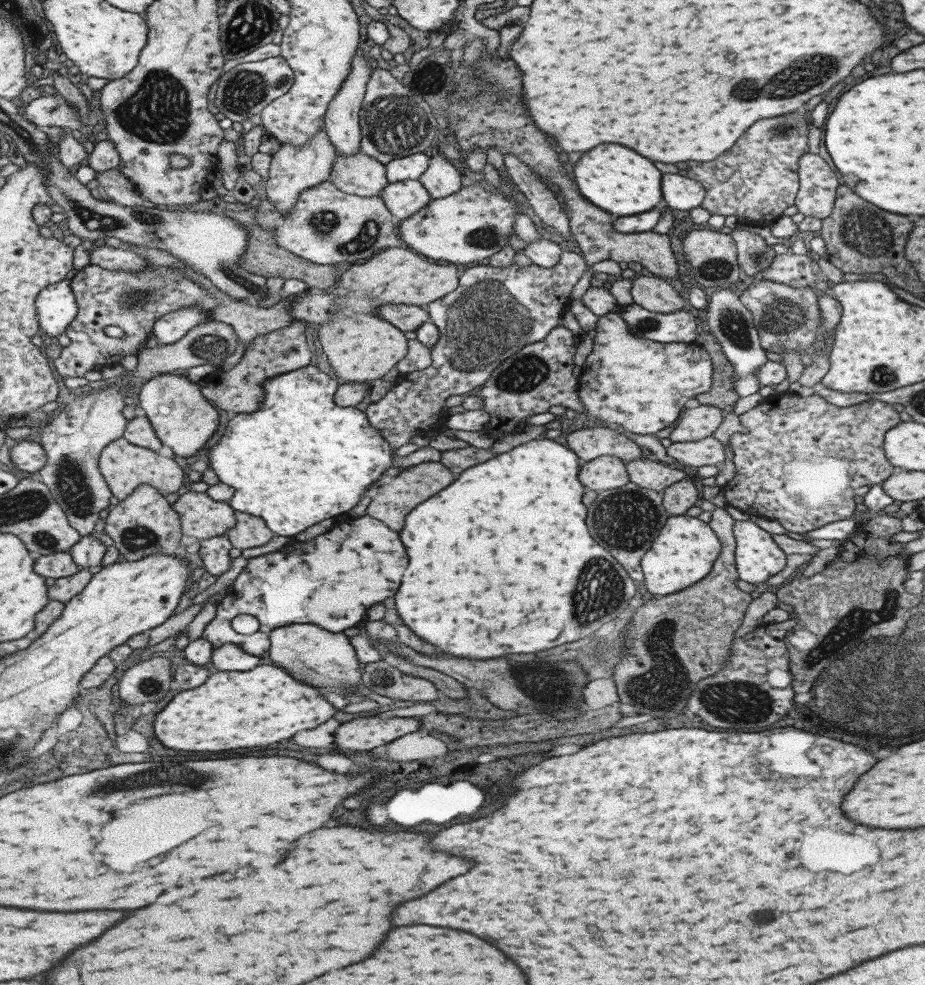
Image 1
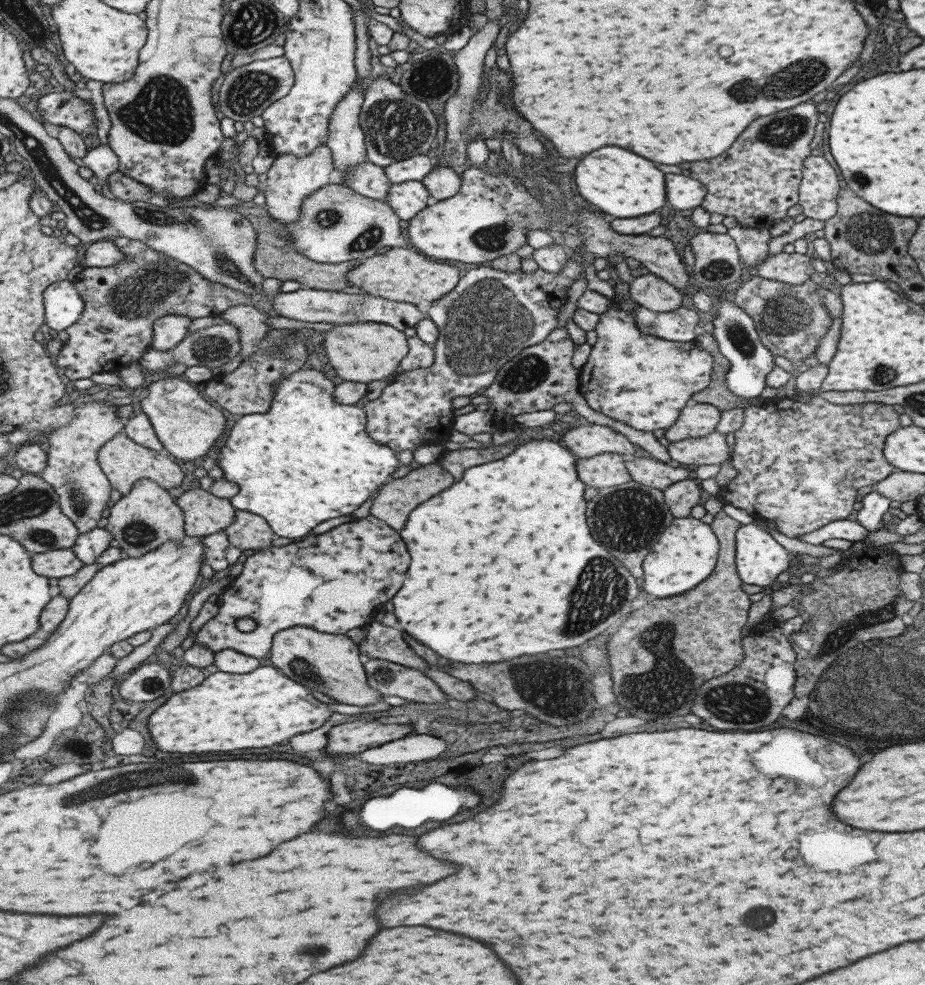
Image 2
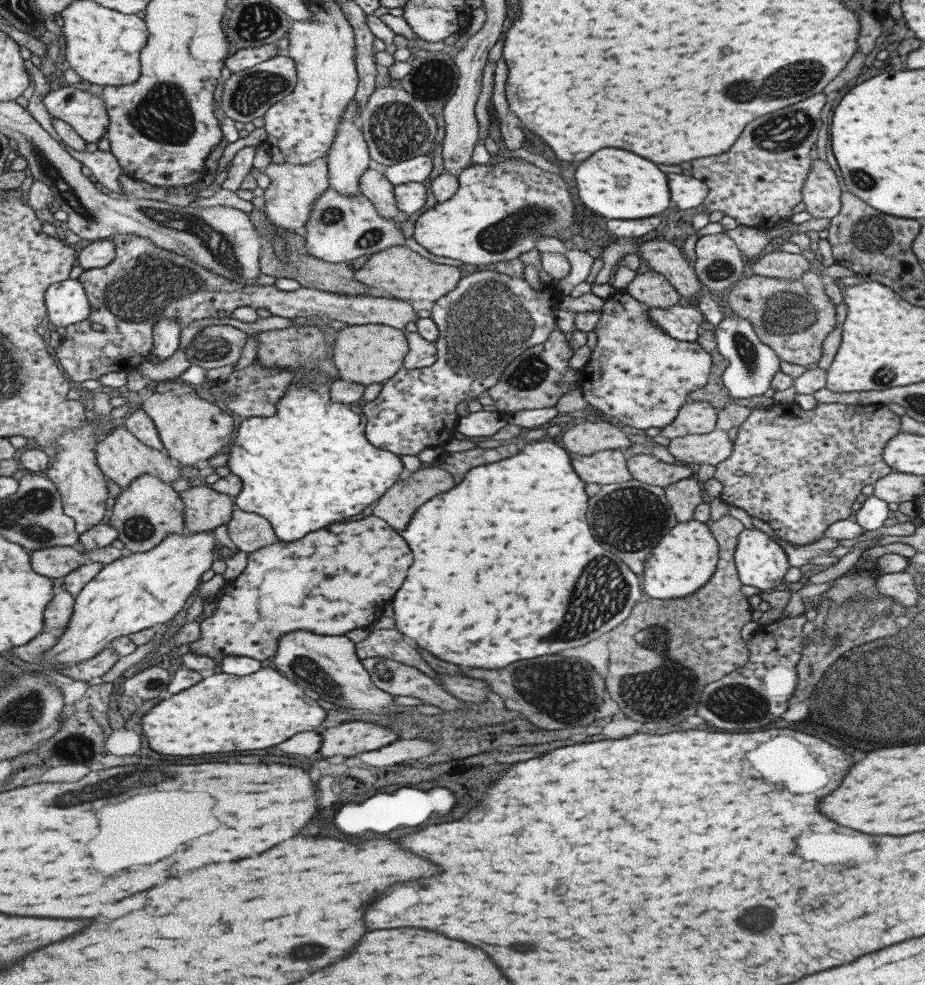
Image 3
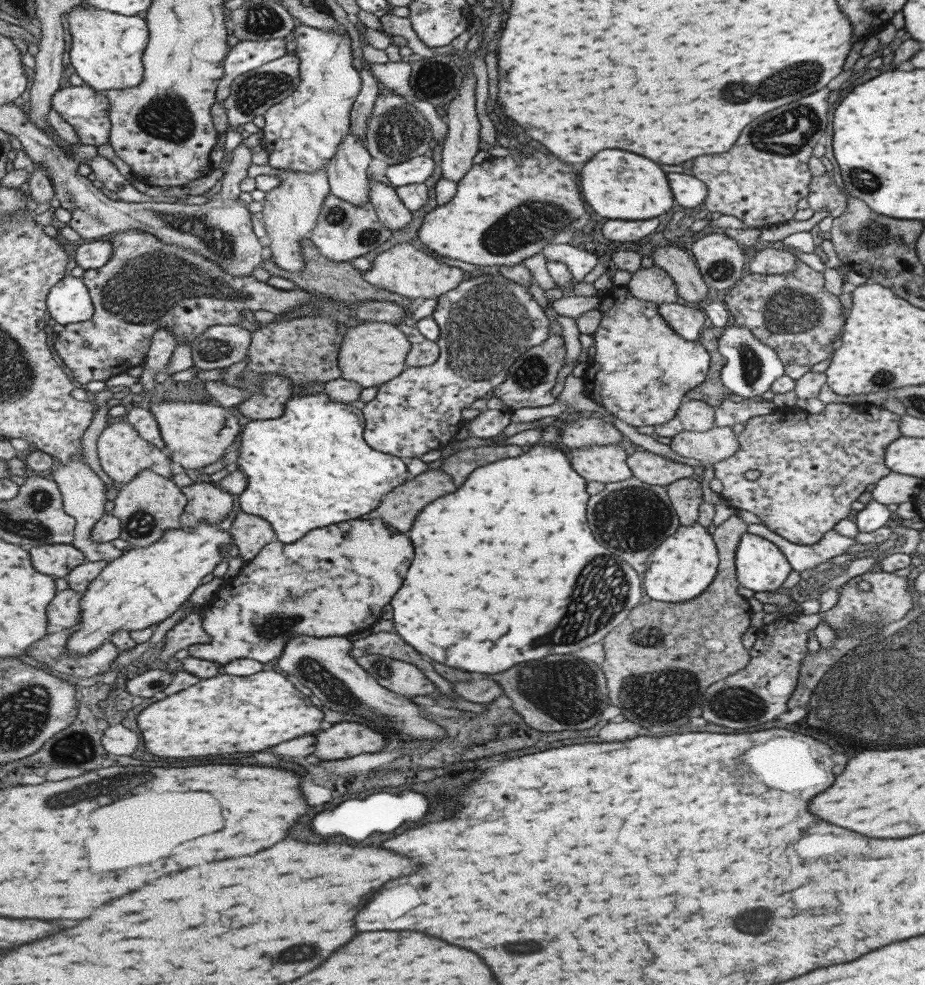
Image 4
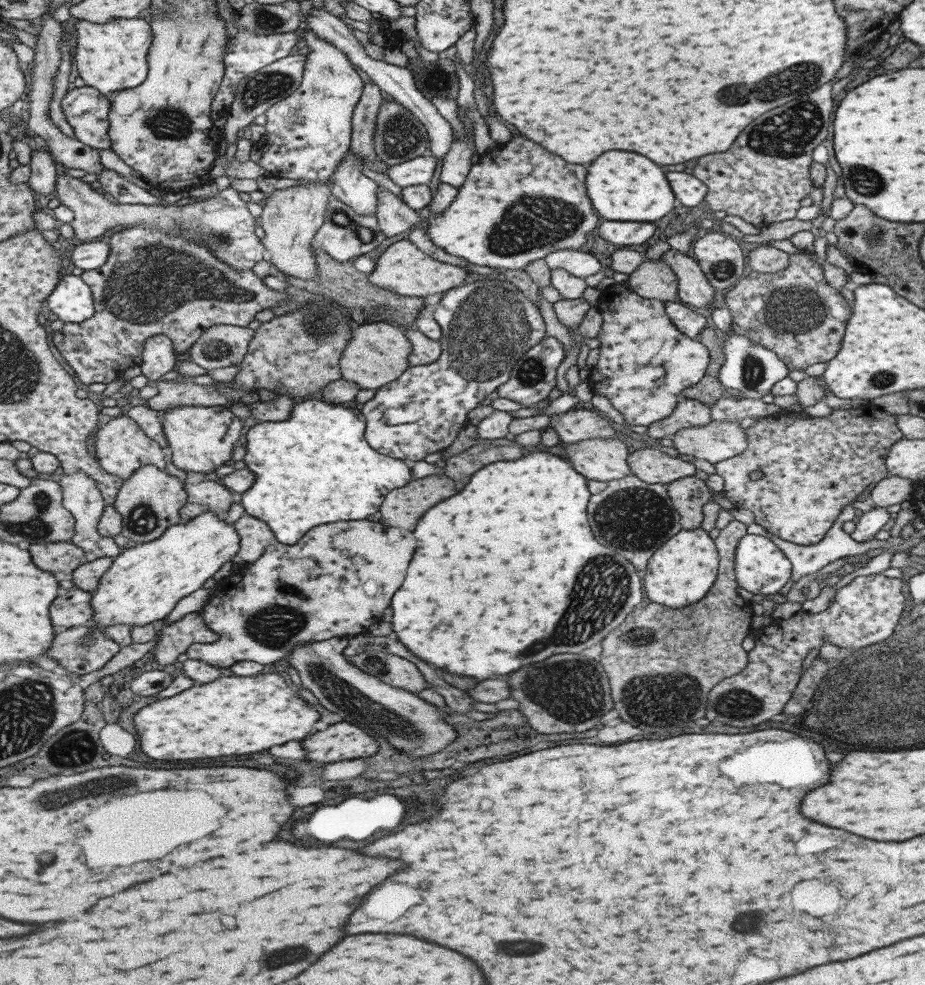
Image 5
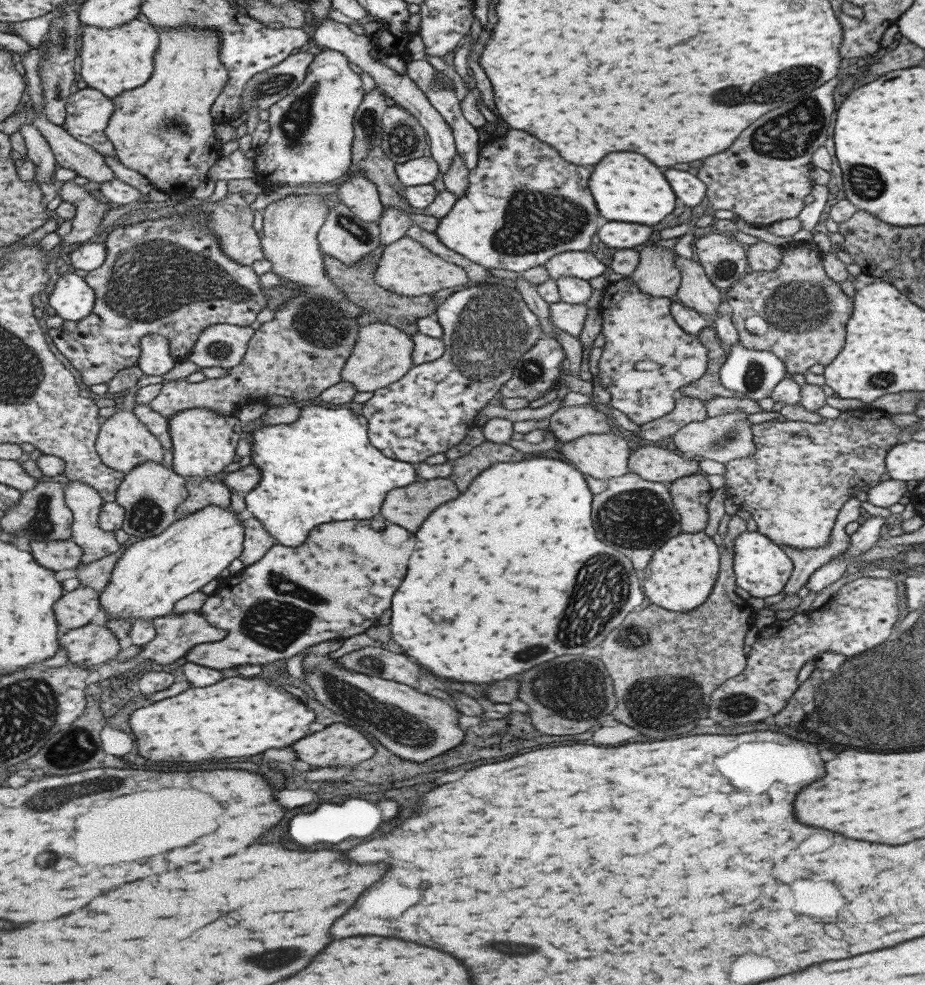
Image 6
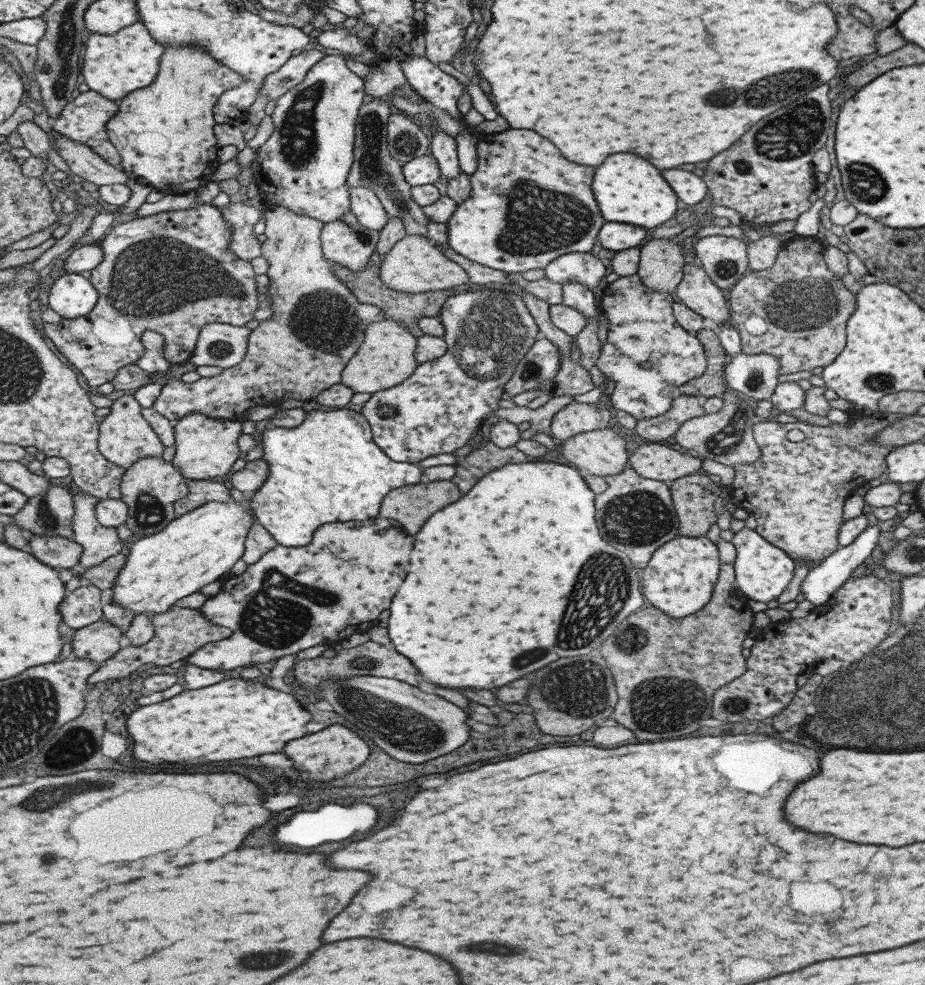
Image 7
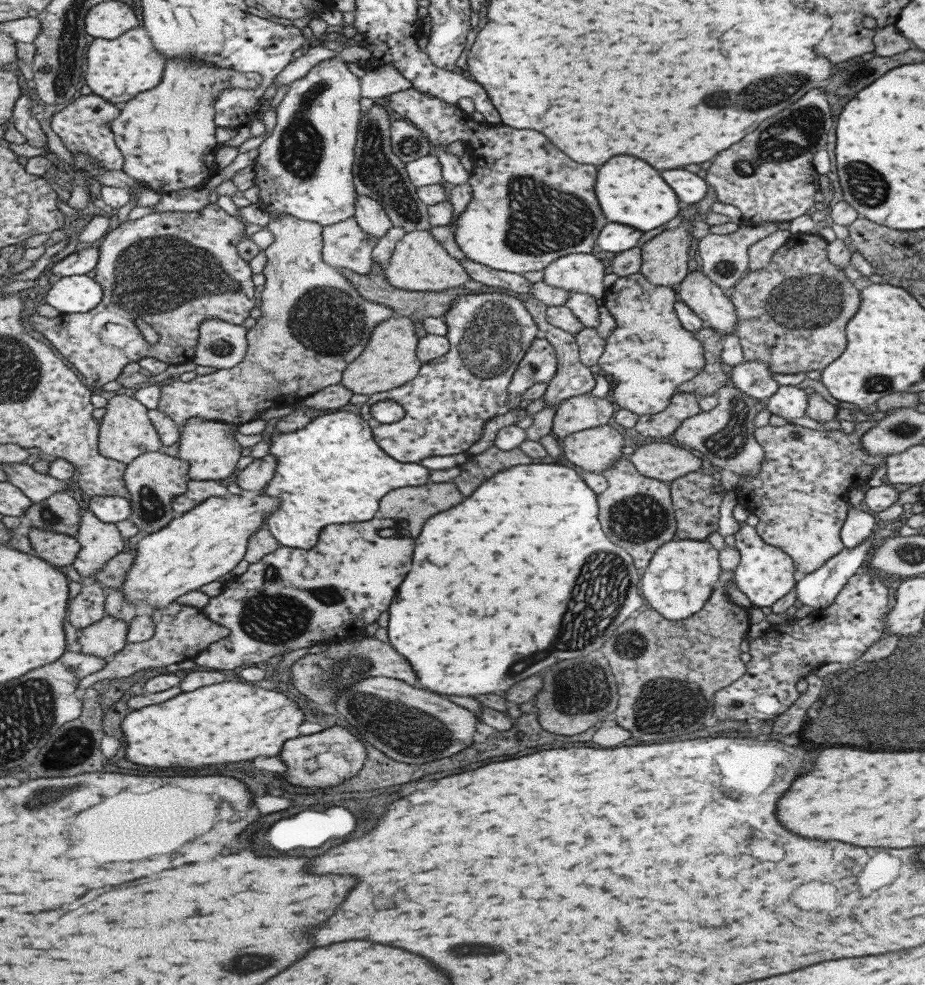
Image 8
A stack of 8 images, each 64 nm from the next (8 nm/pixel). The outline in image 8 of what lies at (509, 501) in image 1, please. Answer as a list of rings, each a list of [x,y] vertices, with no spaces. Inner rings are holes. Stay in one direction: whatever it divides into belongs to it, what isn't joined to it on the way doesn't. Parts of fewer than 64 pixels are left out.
[[[537,463],[512,466],[508,470],[502,470],[494,474],[488,482],[484,482],[470,498],[460,502],[460,506],[454,506],[442,514],[432,516],[424,528],[422,534],[416,538],[416,550],[412,568],[402,582],[396,598],[390,604],[390,622],[388,622],[388,636],[390,644],[400,652],[418,674],[418,682],[436,692],[438,695],[452,694],[452,696],[482,696],[482,694],[502,694],[504,690],[512,688],[516,682],[526,680],[534,674],[539,674],[546,668],[556,664],[558,660],[570,660],[578,656],[586,656],[602,647],[608,640],[608,634],[614,634],[614,630],[630,618],[634,612],[638,612],[642,606],[647,607],[646,601],[638,594],[638,582],[640,574],[634,566],[632,556],[612,544],[606,534],[602,532],[598,524],[597,494],[588,487],[577,468],[572,469],[560,463]]]

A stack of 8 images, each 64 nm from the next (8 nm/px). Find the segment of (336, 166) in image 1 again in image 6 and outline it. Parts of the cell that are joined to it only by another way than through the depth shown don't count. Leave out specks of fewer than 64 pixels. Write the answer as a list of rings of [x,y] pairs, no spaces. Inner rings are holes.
[[[384,207],[384,213],[381,217],[379,223],[379,240],[381,246],[384,246],[385,249],[405,238],[406,232],[410,226],[417,224],[421,226],[423,230],[426,230],[430,233],[436,233],[439,228],[439,220],[434,216],[418,214],[412,214],[412,212],[398,211],[389,207]]]

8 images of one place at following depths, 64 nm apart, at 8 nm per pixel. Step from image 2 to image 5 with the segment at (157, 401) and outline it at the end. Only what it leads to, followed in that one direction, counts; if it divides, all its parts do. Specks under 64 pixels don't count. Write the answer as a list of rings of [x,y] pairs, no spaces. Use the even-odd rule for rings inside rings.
[[[178,406],[162,413],[162,428],[172,448],[174,466],[187,472],[210,474],[232,458],[234,444],[242,434],[242,421],[224,406]]]

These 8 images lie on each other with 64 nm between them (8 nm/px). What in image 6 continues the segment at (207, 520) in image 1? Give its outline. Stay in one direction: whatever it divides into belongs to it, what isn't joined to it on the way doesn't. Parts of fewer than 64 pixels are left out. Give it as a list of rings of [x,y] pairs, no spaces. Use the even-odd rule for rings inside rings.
[[[207,479],[203,482],[187,482],[185,485],[189,495],[176,507],[180,517],[186,517],[208,505],[230,507],[233,492],[224,483],[210,482]]]

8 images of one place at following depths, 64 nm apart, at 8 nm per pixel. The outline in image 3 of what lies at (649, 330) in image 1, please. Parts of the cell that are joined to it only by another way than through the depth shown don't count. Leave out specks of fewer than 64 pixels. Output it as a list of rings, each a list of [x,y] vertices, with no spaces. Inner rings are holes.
[[[672,305],[668,309],[651,307],[648,319],[658,323],[662,331],[675,340],[695,342],[699,338],[698,328],[705,321],[705,316],[694,306]]]

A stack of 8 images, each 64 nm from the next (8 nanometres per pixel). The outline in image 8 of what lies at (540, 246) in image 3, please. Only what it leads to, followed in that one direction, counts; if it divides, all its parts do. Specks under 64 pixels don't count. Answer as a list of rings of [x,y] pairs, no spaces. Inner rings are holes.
[[[591,252],[567,254],[566,256],[560,256],[558,260],[554,260],[554,262],[544,268],[543,282],[548,286],[552,286],[552,288],[562,288],[562,290],[568,292],[590,294],[590,296],[602,301],[606,290],[603,285],[605,274],[606,268],[596,255],[592,255]]]

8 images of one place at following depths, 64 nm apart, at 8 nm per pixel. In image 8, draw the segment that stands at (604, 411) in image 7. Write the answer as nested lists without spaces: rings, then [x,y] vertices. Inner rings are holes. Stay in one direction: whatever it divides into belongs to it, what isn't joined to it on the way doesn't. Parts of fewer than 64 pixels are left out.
[[[588,393],[563,400],[553,418],[552,431],[566,437],[580,430],[604,425],[617,412],[610,397],[596,397]]]

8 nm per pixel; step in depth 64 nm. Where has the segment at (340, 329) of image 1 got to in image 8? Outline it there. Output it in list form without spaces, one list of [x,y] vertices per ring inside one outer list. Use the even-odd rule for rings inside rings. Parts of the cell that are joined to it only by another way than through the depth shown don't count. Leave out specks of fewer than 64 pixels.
[[[416,230],[406,233],[396,244],[390,260],[389,266],[384,269],[387,282],[402,290],[435,293],[462,287],[471,280],[464,266],[448,254],[448,251],[442,247],[442,244],[432,235],[430,230]],[[394,316],[377,324],[371,336],[360,358],[344,370],[342,386],[346,386],[353,394],[370,396],[398,388],[418,376],[418,370],[423,362],[417,355],[419,338],[416,335],[416,322],[412,322],[408,317]]]

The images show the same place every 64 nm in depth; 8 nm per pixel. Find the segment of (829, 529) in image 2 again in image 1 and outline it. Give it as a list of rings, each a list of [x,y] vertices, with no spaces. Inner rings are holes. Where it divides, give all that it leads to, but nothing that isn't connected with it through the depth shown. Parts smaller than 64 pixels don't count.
[[[750,515],[750,521],[759,525],[763,530],[772,534],[786,534],[793,539],[796,540],[810,540],[810,538],[814,538],[814,540],[848,540],[858,532],[858,528],[860,528],[860,523],[857,521],[850,519],[839,520],[836,522],[831,522],[830,524],[826,524],[817,528],[816,530],[812,530],[807,532],[806,534],[796,534],[796,532],[788,532],[788,530],[784,530],[784,527],[778,522],[778,520],[770,520],[770,518],[766,518],[764,516],[754,516]]]

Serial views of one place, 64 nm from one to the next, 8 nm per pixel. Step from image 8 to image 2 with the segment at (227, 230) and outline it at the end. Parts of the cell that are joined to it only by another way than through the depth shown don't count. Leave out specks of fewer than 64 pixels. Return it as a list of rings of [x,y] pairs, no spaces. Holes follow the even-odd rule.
[[[121,235],[113,244],[126,259],[106,268],[85,268],[74,281],[84,299],[84,312],[80,320],[66,329],[70,338],[56,358],[56,364],[71,381],[90,378],[100,372],[116,372],[130,362],[139,361],[153,344],[154,321],[162,316],[180,314],[194,319],[220,316],[226,308],[256,305],[266,296],[264,291],[248,295],[211,282],[192,266],[153,250],[140,240]],[[302,287],[296,291],[278,291],[272,300],[272,311],[278,316],[292,318],[292,320],[302,320],[302,322],[329,322],[344,324],[344,322],[382,322],[390,324],[398,330],[406,330],[410,326],[418,324],[425,315],[415,304],[395,301],[392,299],[366,295],[365,293],[336,292],[329,290],[316,290]]]

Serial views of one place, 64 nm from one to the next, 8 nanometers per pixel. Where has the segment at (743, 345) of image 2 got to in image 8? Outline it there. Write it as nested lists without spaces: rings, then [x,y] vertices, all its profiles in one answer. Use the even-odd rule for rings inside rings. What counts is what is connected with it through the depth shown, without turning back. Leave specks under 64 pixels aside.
[[[742,360],[738,366],[731,368],[729,383],[761,403],[776,394],[779,388],[768,364],[760,360]]]

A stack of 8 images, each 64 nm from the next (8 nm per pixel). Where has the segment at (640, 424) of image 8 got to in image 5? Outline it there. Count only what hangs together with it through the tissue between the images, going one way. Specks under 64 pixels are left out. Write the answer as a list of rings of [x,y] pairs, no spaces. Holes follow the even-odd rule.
[[[680,398],[674,412],[652,424],[648,425],[648,436],[661,439],[672,437],[674,433],[683,428],[692,426],[706,426],[712,421],[710,407],[703,402],[691,398]]]

